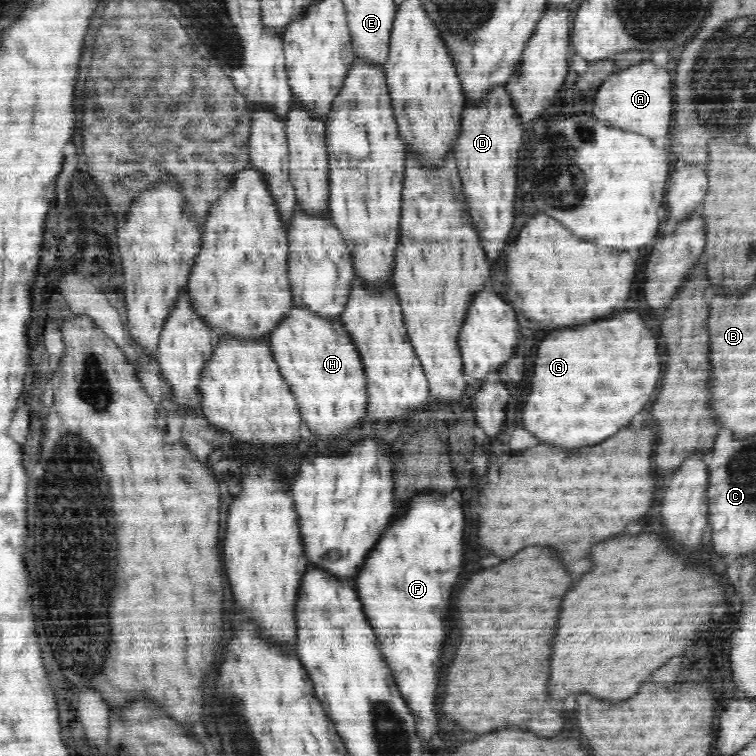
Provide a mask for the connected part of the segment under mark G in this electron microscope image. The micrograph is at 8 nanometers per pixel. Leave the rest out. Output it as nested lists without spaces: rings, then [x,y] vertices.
[[[624,312],[622,316],[594,322],[582,328],[558,330],[546,336],[534,360],[534,374],[530,380],[530,394],[522,410],[522,426],[532,432],[538,442],[558,442],[558,446],[590,446],[614,436],[626,426],[654,396],[660,384],[660,354],[658,340],[646,328],[642,316]]]

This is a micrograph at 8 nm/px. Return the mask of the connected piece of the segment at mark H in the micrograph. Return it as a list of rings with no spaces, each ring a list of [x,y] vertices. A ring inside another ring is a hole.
[[[294,306],[274,328],[269,345],[283,380],[300,406],[302,419],[312,430],[311,434],[322,436],[328,444],[335,444],[336,436],[350,432],[360,418],[367,416],[366,375],[358,349],[340,320],[323,320]]]

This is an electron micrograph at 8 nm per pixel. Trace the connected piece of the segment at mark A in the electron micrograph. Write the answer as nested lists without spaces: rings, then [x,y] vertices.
[[[641,62],[634,68],[620,70],[618,74],[612,74],[606,82],[601,84],[591,104],[594,104],[592,116],[602,120],[606,126],[632,130],[648,138],[666,136],[670,130],[672,104],[674,104],[670,72],[664,68],[658,68],[652,62]]]

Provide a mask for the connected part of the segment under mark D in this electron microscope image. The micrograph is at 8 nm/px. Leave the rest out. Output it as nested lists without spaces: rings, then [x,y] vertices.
[[[506,90],[494,92],[494,98],[484,100],[486,106],[482,110],[471,108],[470,104],[465,106],[462,118],[466,116],[466,122],[462,120],[462,126],[466,124],[466,130],[462,128],[460,136],[462,140],[456,140],[453,156],[455,164],[458,165],[459,182],[467,206],[467,214],[472,216],[472,222],[476,224],[476,230],[482,240],[482,248],[486,250],[487,260],[498,260],[502,248],[506,246],[506,240],[512,230],[514,222],[514,198],[516,198],[516,164],[518,164],[518,150],[522,146],[524,130],[518,126],[518,118],[514,118],[514,110],[510,110],[510,97]]]

